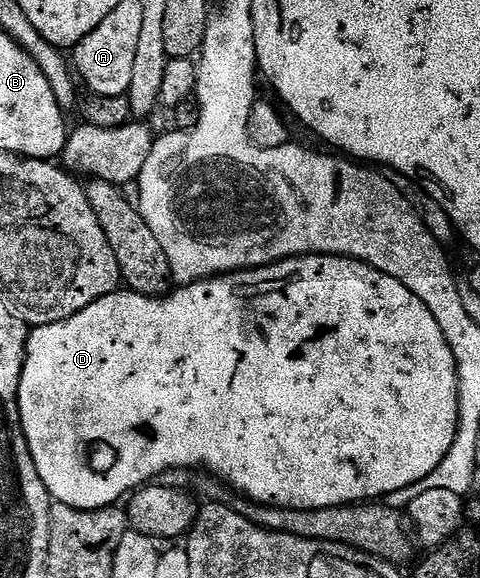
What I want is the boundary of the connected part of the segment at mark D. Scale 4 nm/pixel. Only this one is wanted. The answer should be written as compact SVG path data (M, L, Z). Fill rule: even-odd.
M299 255L299 256L297 256L297 258L296 258L296 259L282 259L282 260L281 260L281 261L277 261L277 262L276 262L276 263L270 263L270 264L269 264L269 265L265 265L265 266L264 266L264 267L251 267L251 268L249 268L249 270L247 270L247 271L228 271L228 272L227 272L227 274L225 274L225 275L215 275L215 276L214 276L214 277L212 277L212 278L211 278L211 279L202 279L202 280L201 280L201 281L199 281L199 282L197 282L197 283L184 283L184 284L182 284L182 285L179 285L179 286L176 286L176 287L175 287L175 288L174 288L174 290L172 290L172 291L171 291L171 292L170 292L170 293L168 293L168 294L166 294L166 295L160 295L160 296L157 296L157 295L142 295L142 294L141 294L141 293L137 293L137 292L136 292L136 291L133 291L133 290L130 290L130 289L120 289L120 290L117 290L117 291L114 291L114 292L113 292L113 293L112 293L112 295L106 295L106 296L105 296L105 297L101 297L101 298L100 298L100 299L98 299L98 300L97 300L97 301L93 301L93 305L89 305L89 306L88 306L88 307L86 307L86 308L85 308L85 309L81 309L81 313L77 313L77 314L76 314L76 315L74 315L74 316L73 316L73 317L69 317L69 318L68 318L68 319L66 319L66 320L65 320L65 321L57 321L57 322L56 322L56 323L54 323L54 324L53 324L53 325L45 325L45 326L44 326L44 327L37 327L37 328L34 328L34 330L32 330L32 331L31 331L31 332L30 332L30 334L28 334L28 336L27 336L27 360L26 360L26 361L25 361L25 365L24 365L24 366L23 366L23 376L22 376L22 377L21 377L21 385L20 385L20 386L19 386L19 412L20 412L20 413L21 413L21 423L22 423L22 425L23 425L23 432L24 432L24 433L25 433L25 437L26 437L26 438L27 438L27 444L28 444L28 445L29 445L29 453L30 453L30 454L31 454L31 456L32 456L32 457L33 457L33 461L34 461L34 462L35 462L35 464L36 464L36 465L37 465L37 473L38 473L38 474L39 474L39 476L40 476L40 477L41 477L41 481L45 481L45 489L46 489L46 490L47 490L47 491L48 491L48 493L50 493L50 494L51 494L51 498L52 498L52 500L54 500L54 502L57 502L57 503L64 503L64 504L65 504L65 505L69 505L69 506L70 506L70 507L72 507L72 508L73 508L73 509L81 509L81 510L82 510L82 511L96 511L96 510L97 510L97 509L101 509L101 508L102 508L102 507L113 507L113 506L116 506L116 504L118 504L118 503L119 503L119 502L120 502L120 500L119 500L119 498L121 498L121 497L122 497L122 495L123 495L123 494L125 494L125 495L124 495L124 496L126 496L126 495L127 495L127 494L128 494L128 493L134 493L134 492L136 492L136 491L138 491L138 490L140 490L140 489L142 489L142 488L144 488L144 487L146 487L146 486L148 486L148 484L150 484L150 483L151 483L151 482L152 482L152 481L155 481L155 480L158 480L158 479L155 479L155 478L157 478L157 477L158 477L158 475L163 475L163 474L165 474L165 473L166 473L166 471L179 471L179 470L181 470L181 469L182 469L182 467L203 467L203 468L199 468L199 469L202 469L202 470L203 470L203 471L204 471L204 472L207 472L207 473L210 473L210 474L211 474L211 475L212 475L212 476L214 476L214 478L216 478L216 479L218 479L218 480L220 480L220 481L222 481L222 482L223 482L223 483L224 483L224 484L226 484L226 486L228 486L228 487L230 487L230 488L231 488L231 490L232 490L232 492L235 492L235 493L238 493L238 494L239 494L239 495L240 495L240 496L242 496L242 498L244 498L244 499L249 499L249 500L251 500L251 502L252 502L252 503L262 503L262 504L264 504L264 505L270 505L270 506L272 506L272 507L288 507L288 508L289 508L289 509L307 509L307 510L309 510L309 511L316 511L316 510L317 510L317 509L329 509L329 508L330 508L330 507L345 507L345 506L348 506L348 505L363 505L363 504L366 504L366 503L367 503L367 502L368 502L368 501L379 501L379 500L382 500L382 499L383 499L383 498L384 498L384 497L383 497L383 496L382 496L382 495L395 495L395 494L397 494L397 493L398 493L398 491L403 491L403 490L405 490L405 489L406 489L406 487L411 487L411 486L413 486L413 485L414 485L414 483L415 483L415 486L416 486L416 485L419 485L419 484L422 484L422 482L423 482L423 479L424 479L424 478L425 478L425 477L429 477L429 476L430 476L430 475L432 475L432 473L433 473L433 472L435 472L435 470L437 470L437 468L439 468L439 466L440 466L440 465L441 465L441 461L442 461L442 460L443 460L443 459L444 459L444 457L446 457L446 456L447 456L447 454L448 454L448 453L449 453L449 449L450 449L450 448L451 448L451 446L452 446L452 445L453 445L453 443L454 443L454 441L455 441L455 434L456 434L456 433L457 433L457 431L458 431L458 429L459 429L459 367L458 367L458 365L456 365L456 364L455 364L455 358L454 358L454 357L453 357L453 349L452 349L452 348L451 348L451 346L450 346L450 345L449 345L449 341L445 341L445 333L441 333L441 325L437 325L437 317L433 317L433 313L429 313L429 309L425 309L425 301L421 301L421 297L417 297L417 296L416 296L416 295L414 295L414 294L413 294L413 293L409 293L409 289L405 289L405 285L401 285L401 281L397 281L397 280L396 280L396 279L394 279L394 278L393 278L393 277L389 277L389 276L388 276L388 275L386 275L386 274L385 274L385 273L381 273L381 272L380 272L380 271L378 271L378 270L377 270L377 269L373 269L373 268L372 268L372 267L371 267L371 266L370 266L370 265L369 265L369 264L367 264L367 263L362 263L362 262L361 262L361 261L357 261L357 260L356 260L356 259L346 259L346 257L344 257L344 255Z

